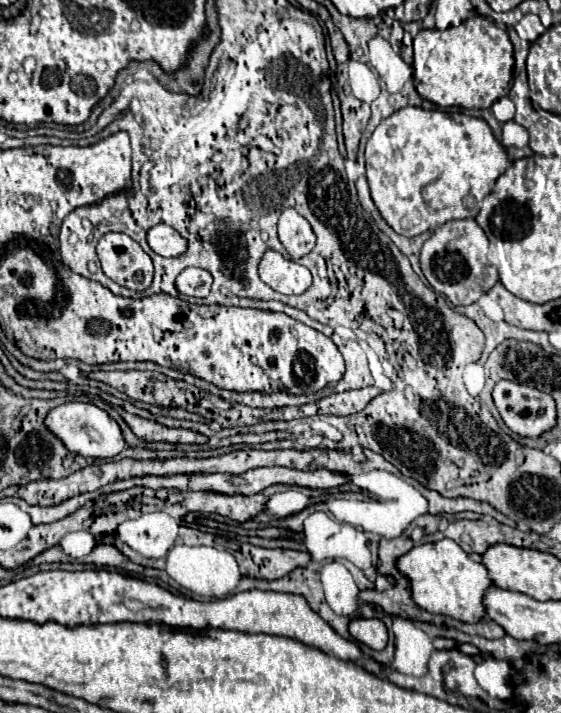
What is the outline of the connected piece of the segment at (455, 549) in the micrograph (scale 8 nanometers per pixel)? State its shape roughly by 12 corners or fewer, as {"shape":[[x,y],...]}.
{"shape":[[454,540],[396,560],[412,600],[460,622],[486,616],[492,580]]}

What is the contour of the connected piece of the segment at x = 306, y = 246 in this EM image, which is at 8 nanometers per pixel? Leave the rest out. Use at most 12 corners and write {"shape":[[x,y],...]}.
{"shape":[[286,208],[278,236],[298,260],[314,248],[316,236],[304,216]]}

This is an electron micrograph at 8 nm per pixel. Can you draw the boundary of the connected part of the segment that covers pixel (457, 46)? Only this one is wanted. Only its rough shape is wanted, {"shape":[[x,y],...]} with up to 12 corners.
{"shape":[[472,16],[414,38],[414,86],[442,108],[512,88],[512,42]]}

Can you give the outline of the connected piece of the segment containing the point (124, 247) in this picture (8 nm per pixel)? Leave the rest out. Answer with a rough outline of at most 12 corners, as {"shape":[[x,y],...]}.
{"shape":[[126,234],[100,238],[98,258],[116,284],[142,292],[150,256]]}

